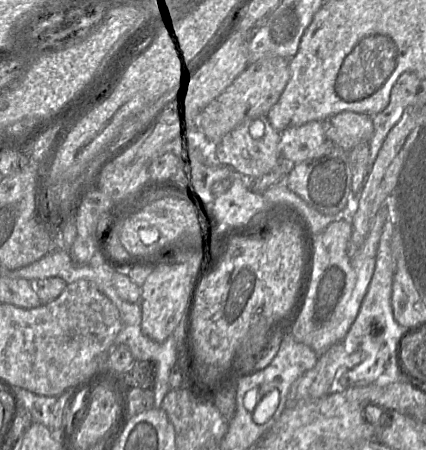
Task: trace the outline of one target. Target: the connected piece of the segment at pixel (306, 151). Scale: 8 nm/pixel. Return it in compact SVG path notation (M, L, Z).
M311 121L280 132L280 153L293 163L320 157L333 146L334 143L327 137L321 121Z

